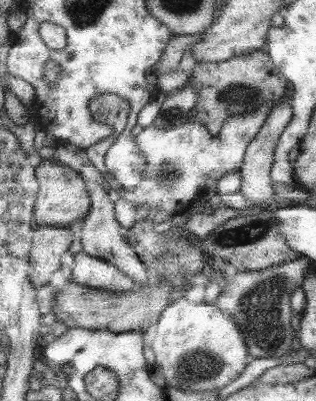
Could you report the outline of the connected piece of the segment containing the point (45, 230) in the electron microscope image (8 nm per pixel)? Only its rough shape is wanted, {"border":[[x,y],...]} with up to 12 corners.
{"border":[[68,228],[33,230],[28,264],[32,288],[48,284],[72,243]]}

